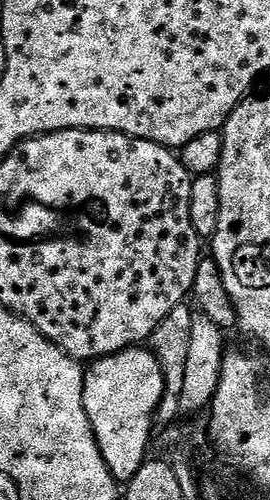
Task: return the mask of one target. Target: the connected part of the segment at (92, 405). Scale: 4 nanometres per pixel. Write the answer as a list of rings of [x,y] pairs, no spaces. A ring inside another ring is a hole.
[[[147,347],[123,349],[108,357],[98,357],[86,366],[83,375],[83,398],[85,399],[85,415],[89,415],[89,423],[93,427],[93,435],[97,439],[97,447],[101,447],[101,455],[115,477],[116,482],[126,483],[141,471],[141,467],[149,459],[147,448],[151,445],[151,428],[156,428],[156,409],[162,401],[166,389],[161,363]]]

